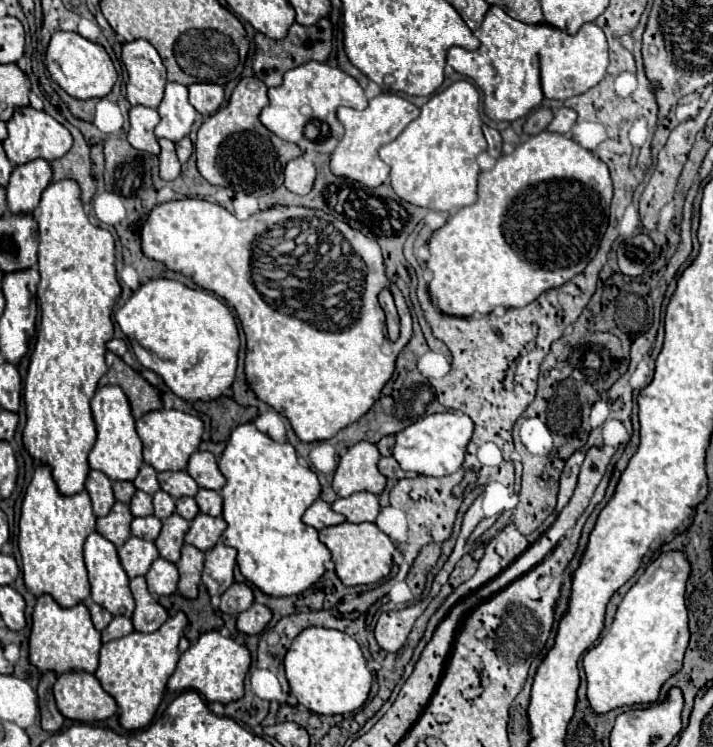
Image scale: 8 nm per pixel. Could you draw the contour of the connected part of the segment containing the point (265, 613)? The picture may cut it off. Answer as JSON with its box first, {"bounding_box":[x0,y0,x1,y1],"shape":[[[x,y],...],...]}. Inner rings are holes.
{"bounding_box":[236,603,272,635],"shape":[[[252,603],[252,607],[248,611],[242,611],[236,617],[236,627],[240,633],[258,635],[264,631],[264,627],[268,625],[270,619],[272,619],[272,613],[268,607],[260,605],[260,603]]]}

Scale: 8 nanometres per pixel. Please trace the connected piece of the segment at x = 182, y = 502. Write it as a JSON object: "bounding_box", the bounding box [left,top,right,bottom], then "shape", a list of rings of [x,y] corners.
{"bounding_box":[176,497,198,521],"shape":[[[180,497],[176,499],[176,513],[180,517],[184,517],[186,521],[192,521],[196,515],[198,515],[198,505],[194,501],[194,497]]]}

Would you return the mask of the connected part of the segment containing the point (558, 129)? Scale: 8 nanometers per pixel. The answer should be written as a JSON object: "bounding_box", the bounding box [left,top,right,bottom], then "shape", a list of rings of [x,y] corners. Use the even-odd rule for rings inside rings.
{"bounding_box":[548,107,576,135],"shape":[[[562,107],[562,109],[556,111],[552,123],[548,125],[548,131],[566,135],[566,133],[570,133],[570,129],[572,129],[574,123],[576,123],[576,111],[574,109],[568,109],[568,107]]]}

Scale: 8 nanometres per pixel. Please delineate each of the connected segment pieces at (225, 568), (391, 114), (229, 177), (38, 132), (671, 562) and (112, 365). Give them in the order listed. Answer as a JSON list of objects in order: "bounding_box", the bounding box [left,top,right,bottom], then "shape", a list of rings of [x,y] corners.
[{"bounding_box":[202,543,236,597],"shape":[[[216,543],[206,551],[202,583],[206,585],[210,597],[222,595],[234,583],[234,565],[236,565],[236,549]]]},{"bounding_box":[330,93,420,187],"shape":[[[380,93],[378,97],[370,99],[370,105],[364,111],[352,107],[338,107],[338,119],[344,125],[346,133],[330,159],[330,171],[338,177],[354,179],[366,187],[380,187],[388,179],[390,167],[378,157],[378,149],[390,141],[394,141],[410,121],[420,115],[420,109],[410,101],[402,99],[394,93]]]},{"bounding_box":[194,77,302,193],"shape":[[[244,77],[234,87],[228,105],[212,113],[198,129],[194,143],[196,163],[200,175],[208,183],[244,193],[270,193],[284,183],[282,171],[286,163],[290,159],[302,157],[302,151],[296,143],[282,141],[258,121],[260,111],[268,105],[266,91],[268,87],[260,79]]]},{"bounding_box":[4,105,72,165],"shape":[[[30,105],[14,109],[14,115],[8,121],[8,137],[4,139],[4,151],[14,165],[22,165],[38,157],[52,161],[68,153],[70,147],[72,147],[70,131],[62,123],[58,123],[52,115],[48,115],[46,111],[36,111]]]},{"bounding_box":[582,551,690,713],"shape":[[[680,551],[662,553],[656,561],[648,565],[648,569],[638,577],[638,581],[624,595],[618,611],[614,615],[614,623],[610,631],[602,637],[598,645],[588,649],[582,657],[582,665],[588,681],[588,701],[590,707],[598,713],[608,713],[610,709],[618,709],[624,705],[646,705],[658,701],[658,693],[666,679],[682,669],[682,657],[688,647],[690,631],[688,631],[688,609],[684,603],[686,579],[690,573],[690,565]]]},{"bounding_box":[98,351,162,419],"shape":[[[108,351],[106,365],[108,365],[108,373],[100,379],[98,387],[104,387],[104,385],[122,387],[122,391],[126,393],[126,397],[130,401],[134,419],[140,419],[144,413],[156,411],[158,407],[162,409],[162,401],[158,405],[156,389],[140,373],[136,373],[132,367],[128,367],[118,355]]]}]

